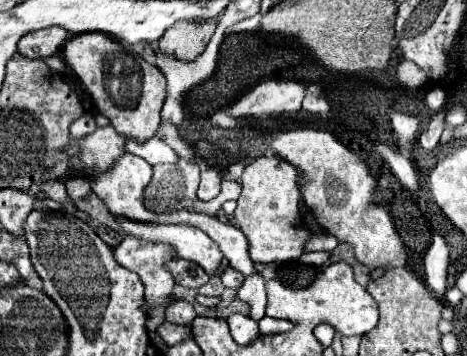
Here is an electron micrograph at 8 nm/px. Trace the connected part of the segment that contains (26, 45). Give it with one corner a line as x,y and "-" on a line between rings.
49,26
49,30
35,30
25,34
25,38
19,40
19,54
23,54
25,58
49,58
53,54
57,54
63,44
67,42
69,32
61,30
59,26

